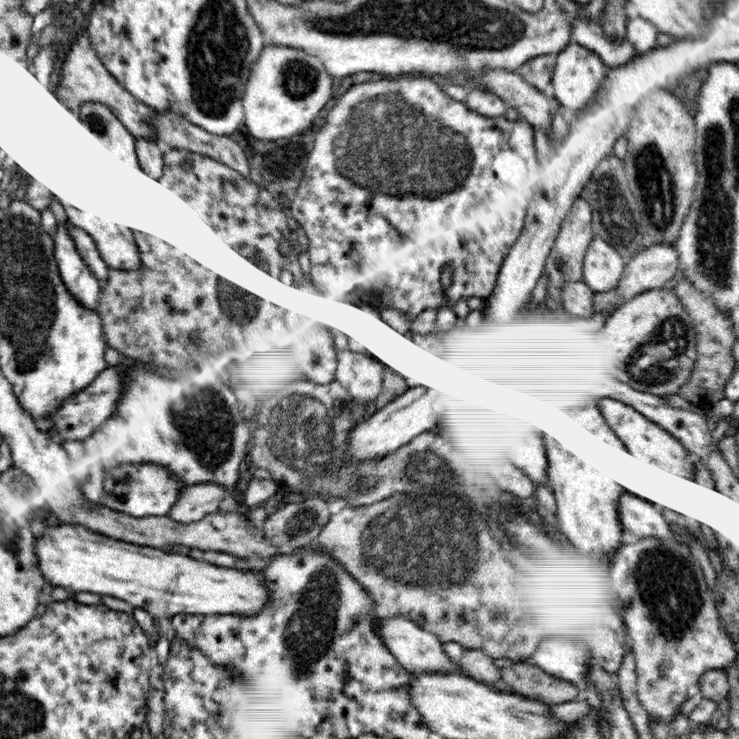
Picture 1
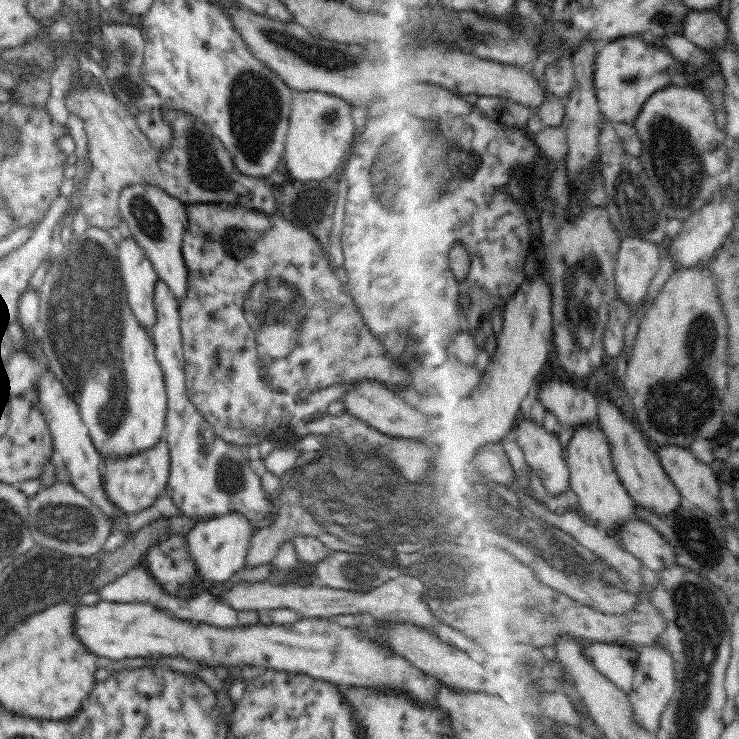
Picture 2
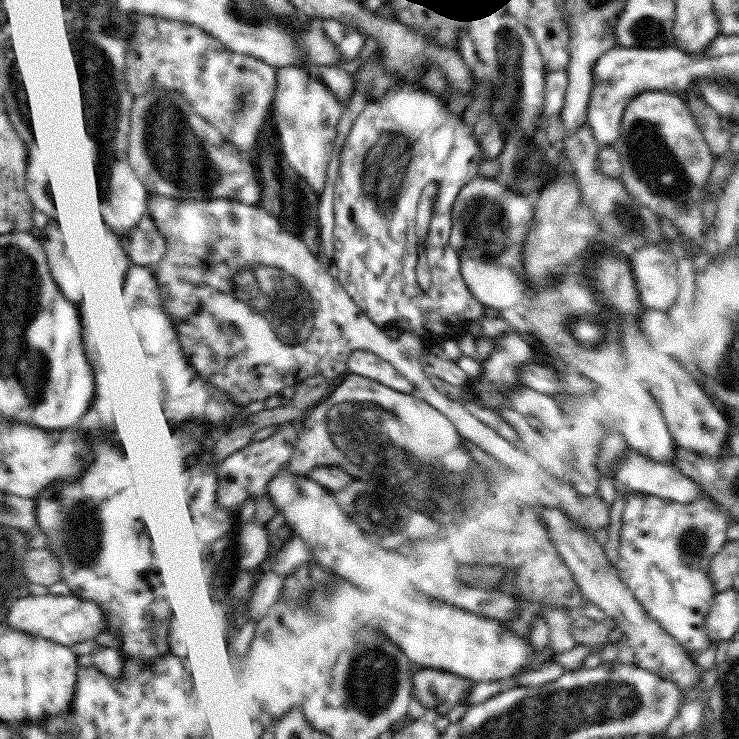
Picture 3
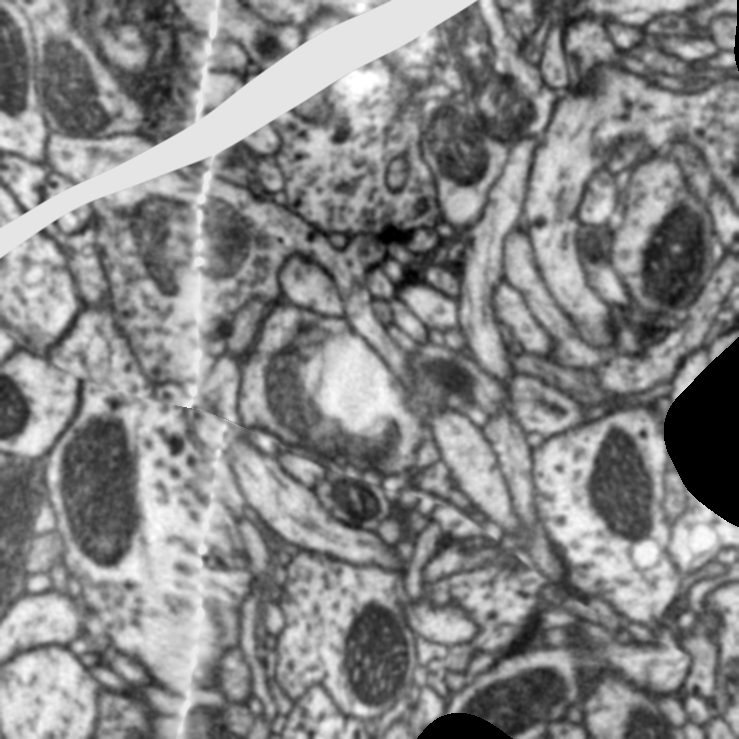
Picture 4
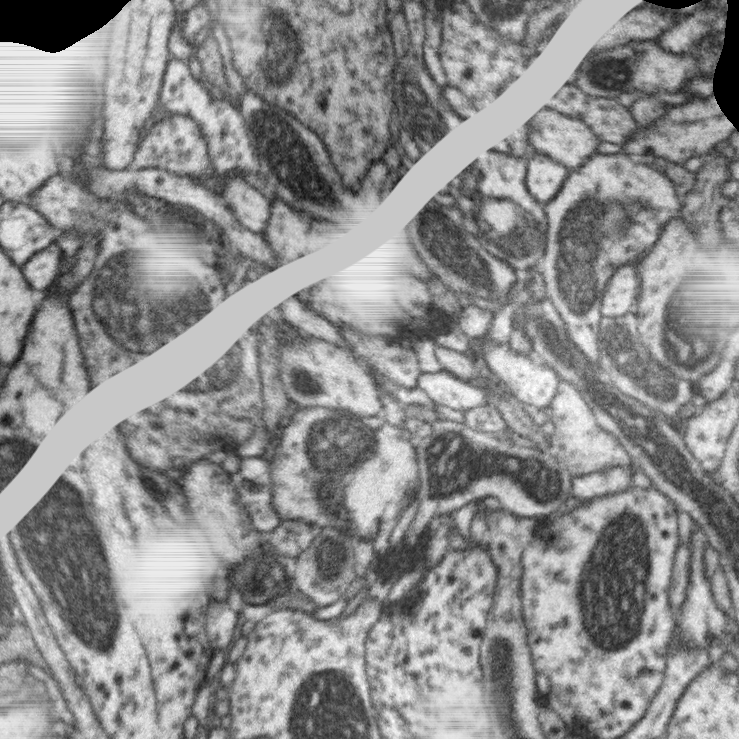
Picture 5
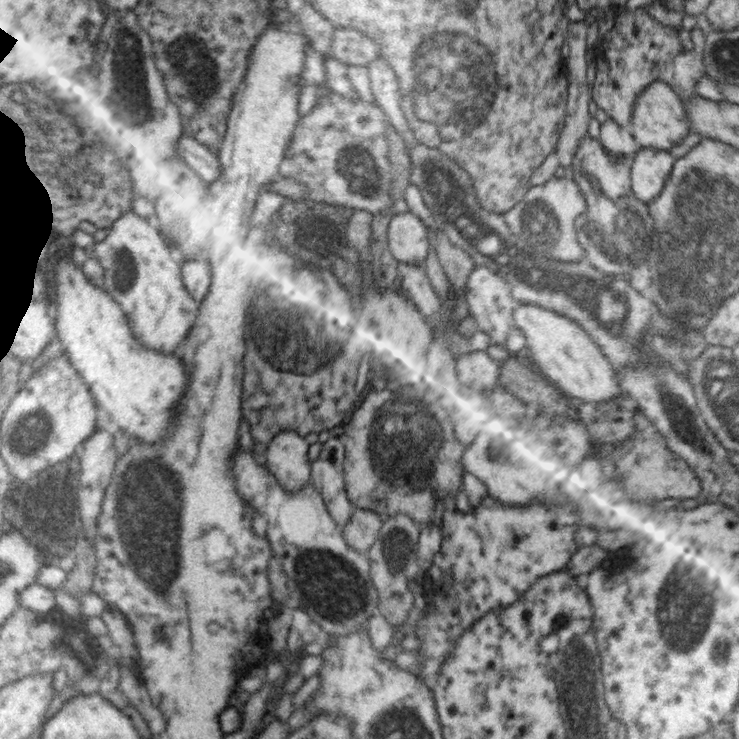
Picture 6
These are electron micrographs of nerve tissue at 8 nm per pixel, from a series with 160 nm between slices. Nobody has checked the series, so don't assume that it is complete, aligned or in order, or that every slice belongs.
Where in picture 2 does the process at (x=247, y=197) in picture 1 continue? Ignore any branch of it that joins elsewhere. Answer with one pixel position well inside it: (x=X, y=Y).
(x=238, y=267)

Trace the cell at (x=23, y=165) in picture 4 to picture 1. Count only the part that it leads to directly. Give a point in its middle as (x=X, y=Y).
(x=82, y=284)

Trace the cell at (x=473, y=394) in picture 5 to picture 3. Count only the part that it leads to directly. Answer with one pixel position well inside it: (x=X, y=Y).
(x=534, y=403)

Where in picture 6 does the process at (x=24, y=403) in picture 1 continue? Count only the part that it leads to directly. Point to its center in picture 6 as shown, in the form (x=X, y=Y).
(x=142, y=272)

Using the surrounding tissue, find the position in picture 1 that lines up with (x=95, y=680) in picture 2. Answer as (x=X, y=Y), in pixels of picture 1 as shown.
(x=38, y=609)

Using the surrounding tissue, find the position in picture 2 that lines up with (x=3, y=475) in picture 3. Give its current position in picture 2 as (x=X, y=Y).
(x=82, y=482)

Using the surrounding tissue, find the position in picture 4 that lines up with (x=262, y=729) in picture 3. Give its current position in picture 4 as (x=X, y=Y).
(x=288, y=735)

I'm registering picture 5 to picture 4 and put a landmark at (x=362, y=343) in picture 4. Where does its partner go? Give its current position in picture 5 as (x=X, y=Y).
(x=397, y=444)

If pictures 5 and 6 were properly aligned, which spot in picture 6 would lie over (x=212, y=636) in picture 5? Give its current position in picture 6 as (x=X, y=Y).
(x=278, y=630)

